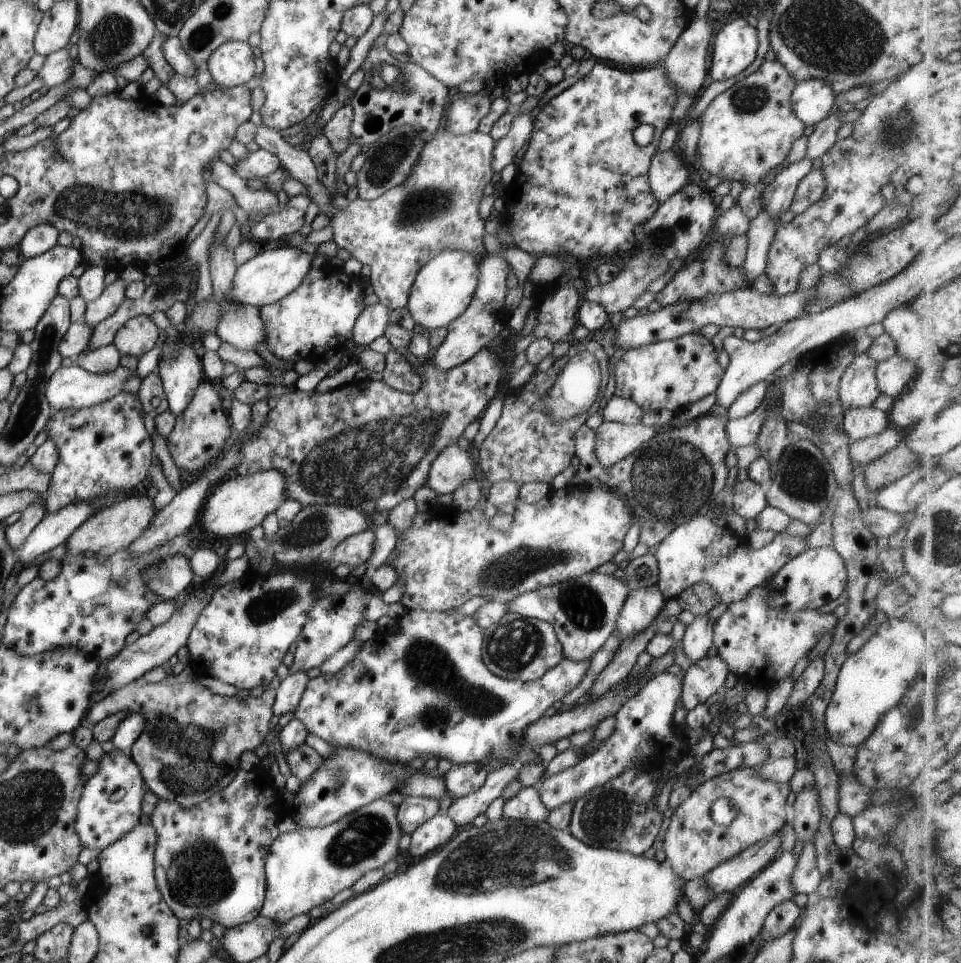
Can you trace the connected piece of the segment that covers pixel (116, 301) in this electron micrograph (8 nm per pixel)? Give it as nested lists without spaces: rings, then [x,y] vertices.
[[[118,276],[111,284],[104,286],[104,291],[95,300],[86,303],[82,317],[88,326],[93,328],[116,311],[123,302],[125,289],[125,282]]]

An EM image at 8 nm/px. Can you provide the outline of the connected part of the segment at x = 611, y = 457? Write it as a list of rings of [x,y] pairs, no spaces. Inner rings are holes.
[[[602,421],[595,430],[594,448],[602,466],[612,465],[647,442],[655,433],[653,427],[624,425],[613,421]]]

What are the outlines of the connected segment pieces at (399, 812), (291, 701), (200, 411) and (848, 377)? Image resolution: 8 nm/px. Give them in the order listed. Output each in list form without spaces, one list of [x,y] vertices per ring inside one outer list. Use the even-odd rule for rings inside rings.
[[[407,797],[396,806],[396,819],[402,834],[411,834],[437,814],[438,800],[431,797]]]
[[[297,671],[288,673],[282,680],[276,682],[274,684],[276,693],[271,713],[281,716],[285,712],[295,710],[308,680],[306,673]]]
[[[201,380],[194,390],[193,396],[188,400],[187,406],[184,406],[183,412],[175,417],[173,428],[164,438],[171,460],[183,472],[195,472],[195,470],[207,466],[225,448],[223,444],[231,430],[229,430],[230,424],[219,405],[216,389],[209,381]]]
[[[867,353],[853,357],[838,382],[838,397],[844,412],[870,407],[880,393],[876,385],[876,360]]]

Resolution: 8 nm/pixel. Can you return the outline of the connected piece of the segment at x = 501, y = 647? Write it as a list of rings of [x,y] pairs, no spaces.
[[[503,613],[495,624],[482,630],[483,644],[480,655],[483,664],[495,675],[508,681],[517,679],[526,683],[537,680],[545,671],[553,668],[564,656],[562,646],[549,623],[537,619],[526,619],[514,613]]]

